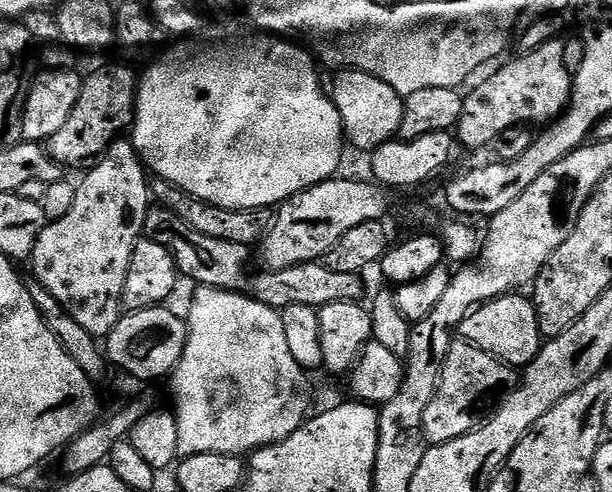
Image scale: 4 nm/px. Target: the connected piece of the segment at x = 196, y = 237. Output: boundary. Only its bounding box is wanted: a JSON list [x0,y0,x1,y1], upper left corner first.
[143,205,364,309]

